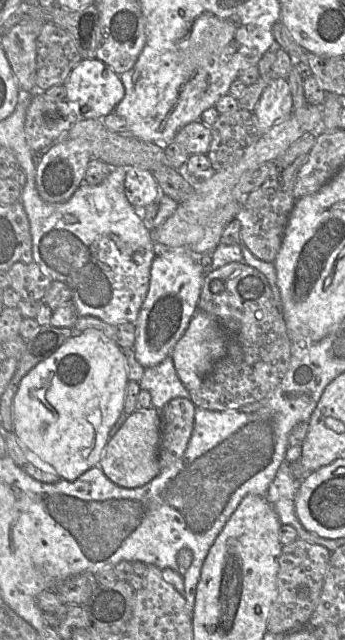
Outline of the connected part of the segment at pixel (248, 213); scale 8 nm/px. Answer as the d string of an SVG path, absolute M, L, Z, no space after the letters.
M305 132L282 155L269 162L270 172L267 179L241 202L241 209L235 219L241 226L242 243L262 261L274 262L281 248L288 219L296 202L293 196L294 184L317 135L316 132Z

